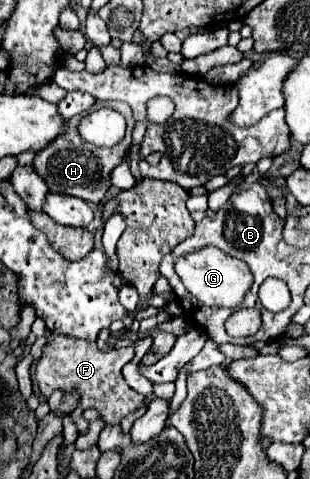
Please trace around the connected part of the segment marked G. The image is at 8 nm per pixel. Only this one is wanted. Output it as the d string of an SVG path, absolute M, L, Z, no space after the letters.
M207 246L195 254L189 254L175 262L175 272L179 272L185 288L203 304L209 308L237 308L241 304L241 298L245 298L245 292L249 292L253 284L253 276L249 272L249 266L243 260L237 260L215 246Z

